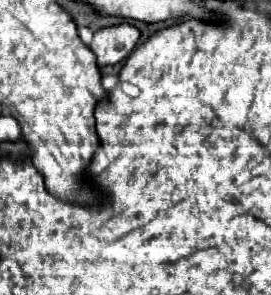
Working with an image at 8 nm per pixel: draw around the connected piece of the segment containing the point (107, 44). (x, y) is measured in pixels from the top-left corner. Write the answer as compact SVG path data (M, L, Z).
M124 22L94 32L90 48L96 54L98 66L106 66L106 64L118 64L124 58L128 58L130 52L136 48L138 40L140 40L140 30Z

